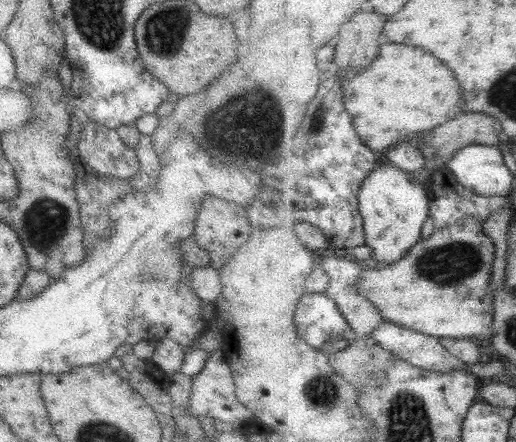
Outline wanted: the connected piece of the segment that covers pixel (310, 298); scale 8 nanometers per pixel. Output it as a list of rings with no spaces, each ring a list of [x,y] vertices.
[[[326,293],[305,294],[297,306],[296,314],[295,322],[297,322],[299,334],[303,336],[303,340],[307,340],[307,344],[315,347],[321,353],[332,356],[349,348],[353,341],[364,338],[353,332],[351,324],[343,316],[336,301]]]

